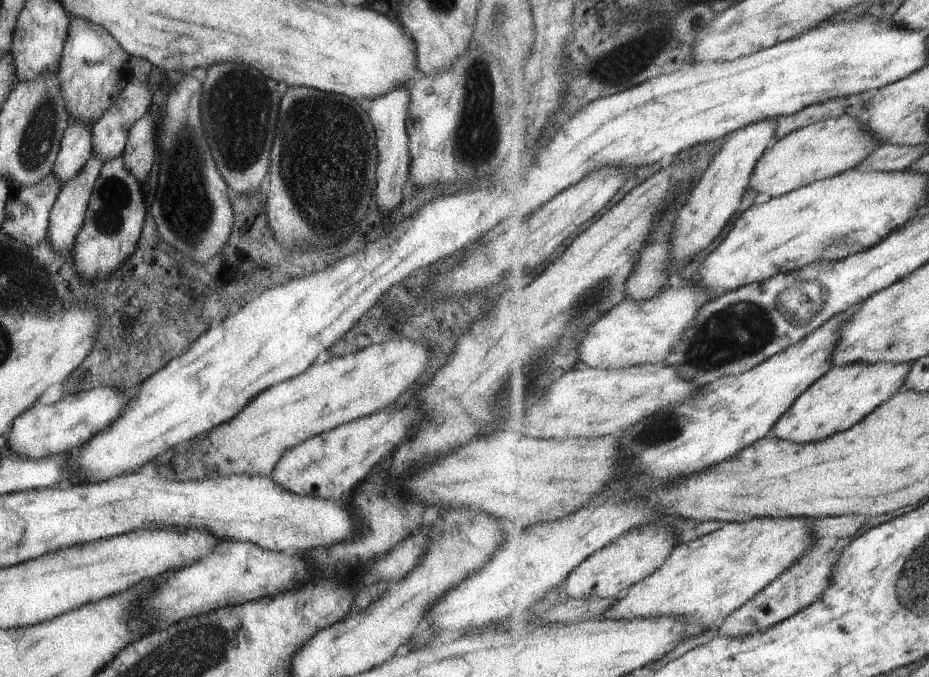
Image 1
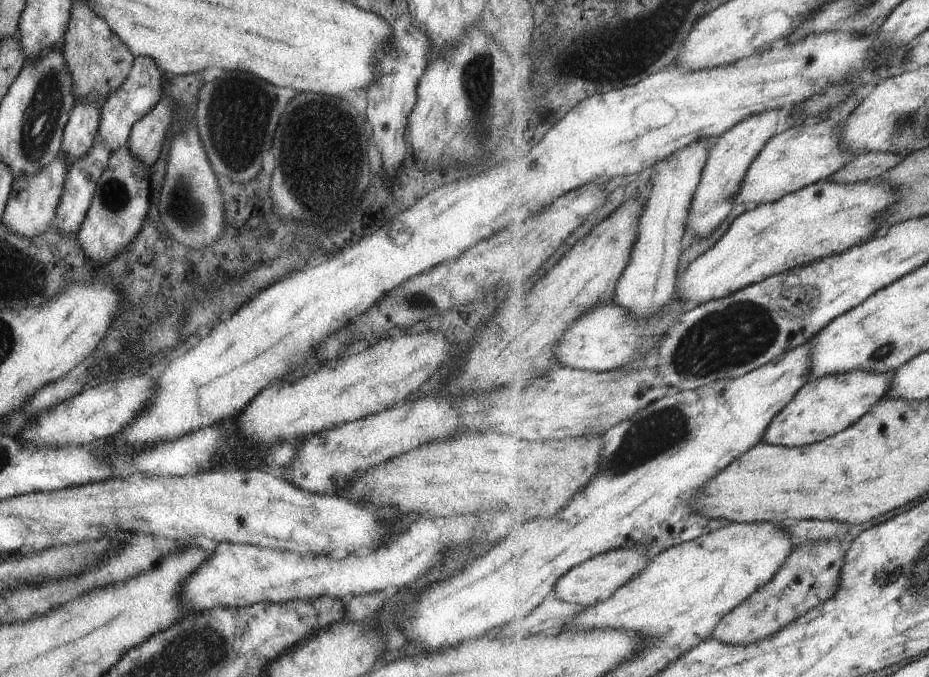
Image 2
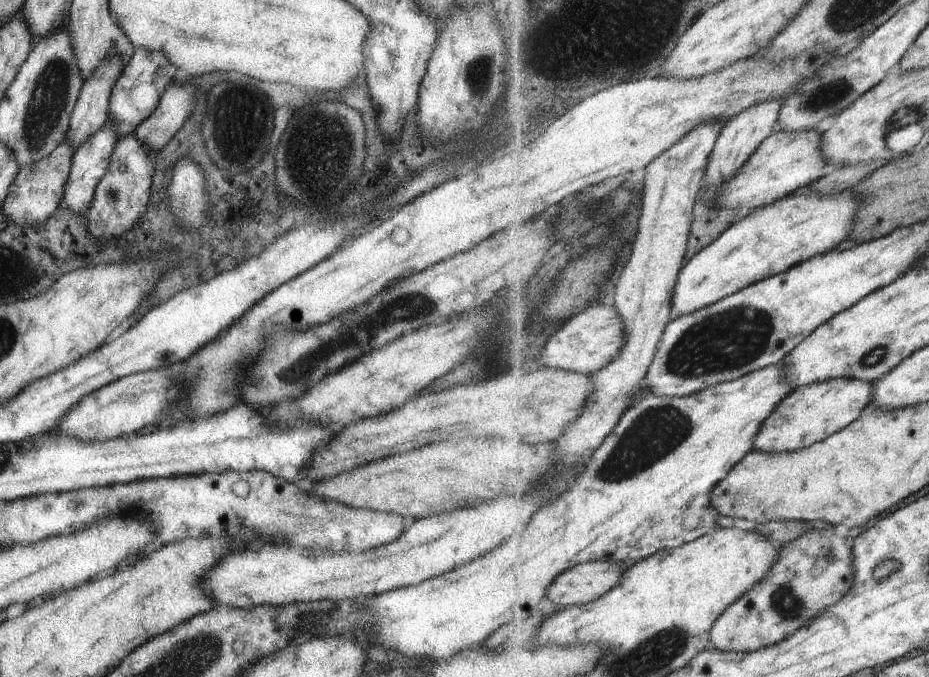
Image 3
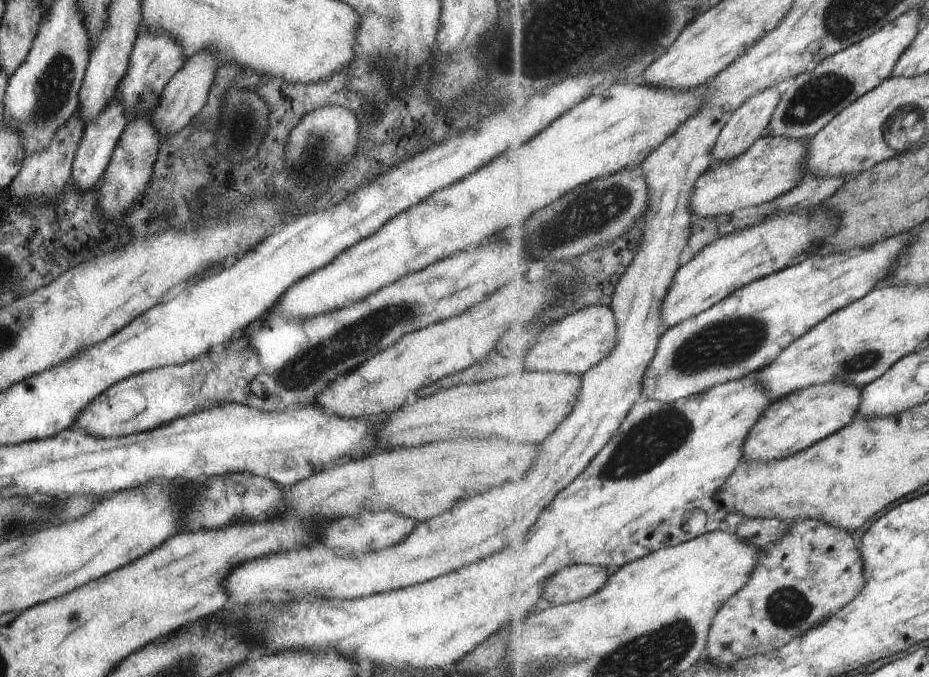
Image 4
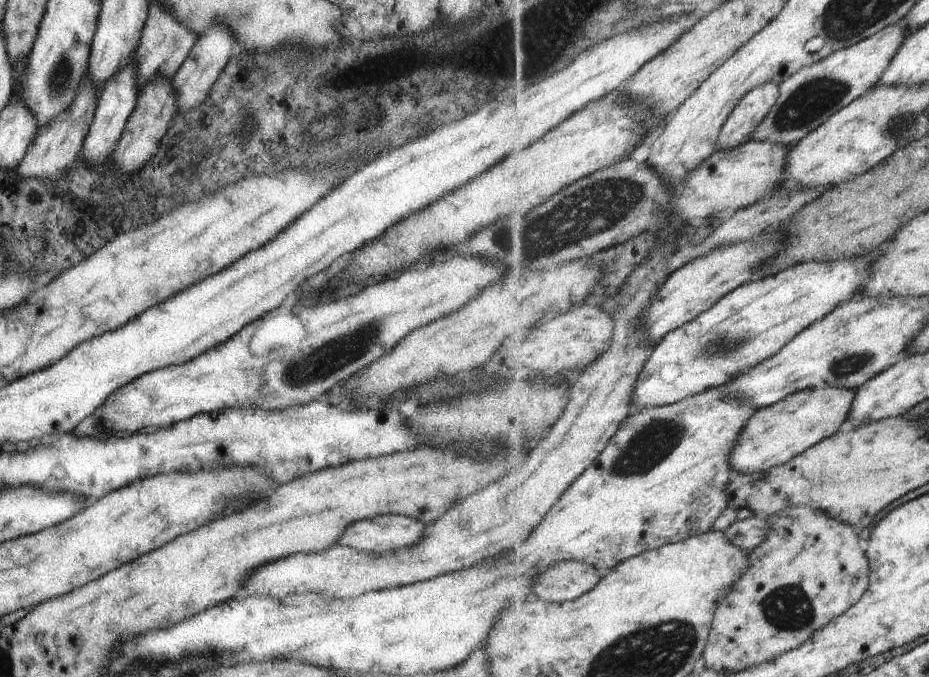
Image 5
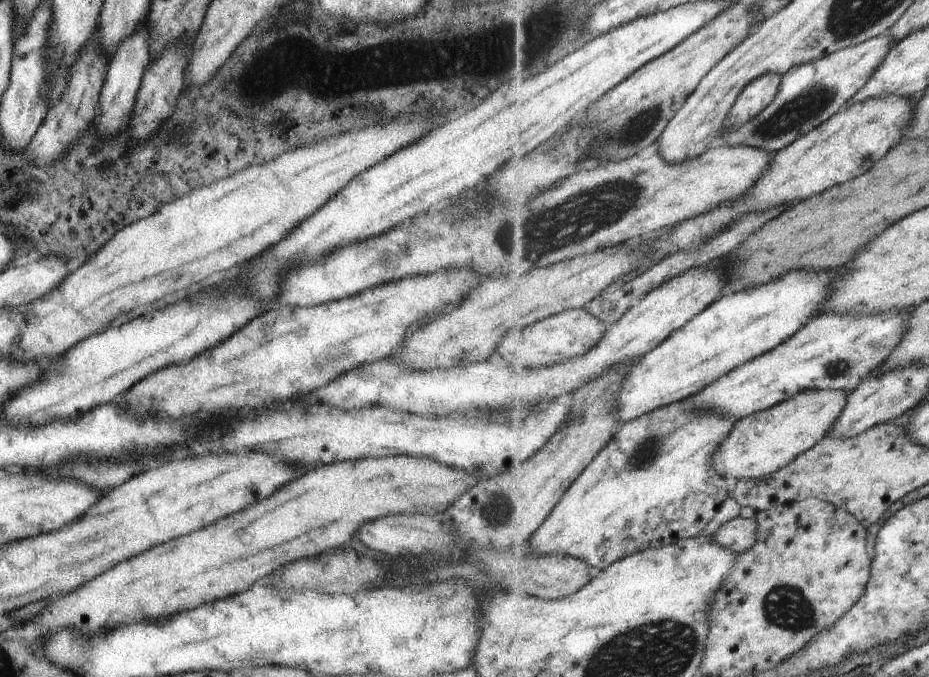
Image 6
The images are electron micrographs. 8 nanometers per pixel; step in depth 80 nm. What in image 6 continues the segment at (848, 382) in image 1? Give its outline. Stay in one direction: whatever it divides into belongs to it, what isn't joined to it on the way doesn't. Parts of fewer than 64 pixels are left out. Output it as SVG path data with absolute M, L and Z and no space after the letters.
M839 389L806 390L773 408L737 420L731 434L714 454L715 470L725 478L737 481L770 477L834 430L849 402L848 396L848 392Z

